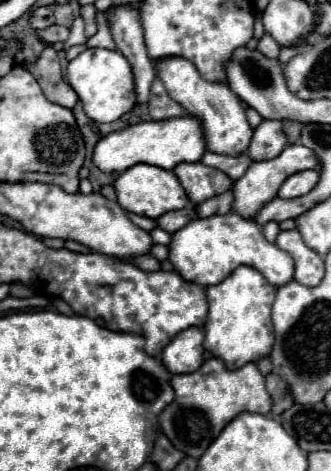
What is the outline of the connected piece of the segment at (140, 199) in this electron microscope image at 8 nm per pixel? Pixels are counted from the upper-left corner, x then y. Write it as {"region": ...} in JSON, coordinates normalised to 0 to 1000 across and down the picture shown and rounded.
{"region":[[[414,346],[414,350],[378,359],[372,367],[360,367],[341,397],[353,406],[353,431],[378,448],[438,456],[456,465],[474,465],[492,452],[535,448],[535,444],[553,444],[571,435],[565,410],[553,406],[553,397],[547,397],[547,389],[523,363],[505,363],[505,359],[486,359],[468,350],[444,350],[444,346]]]}

